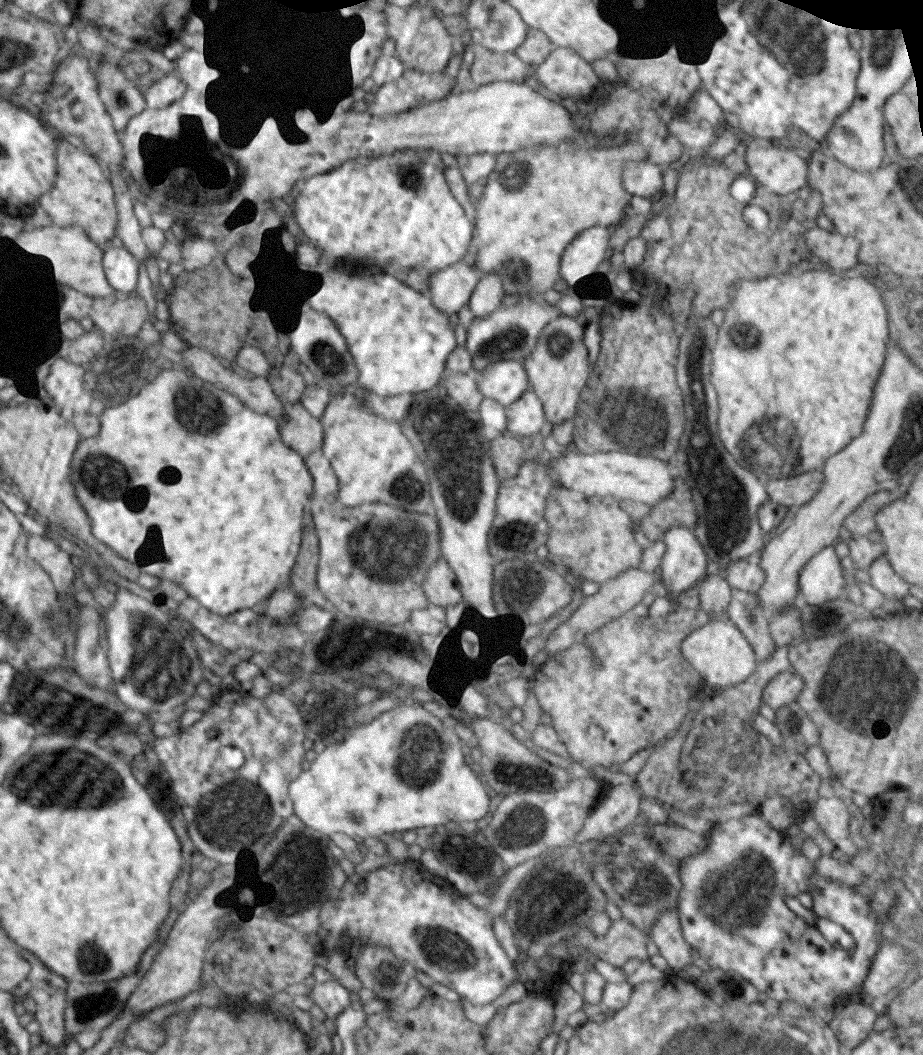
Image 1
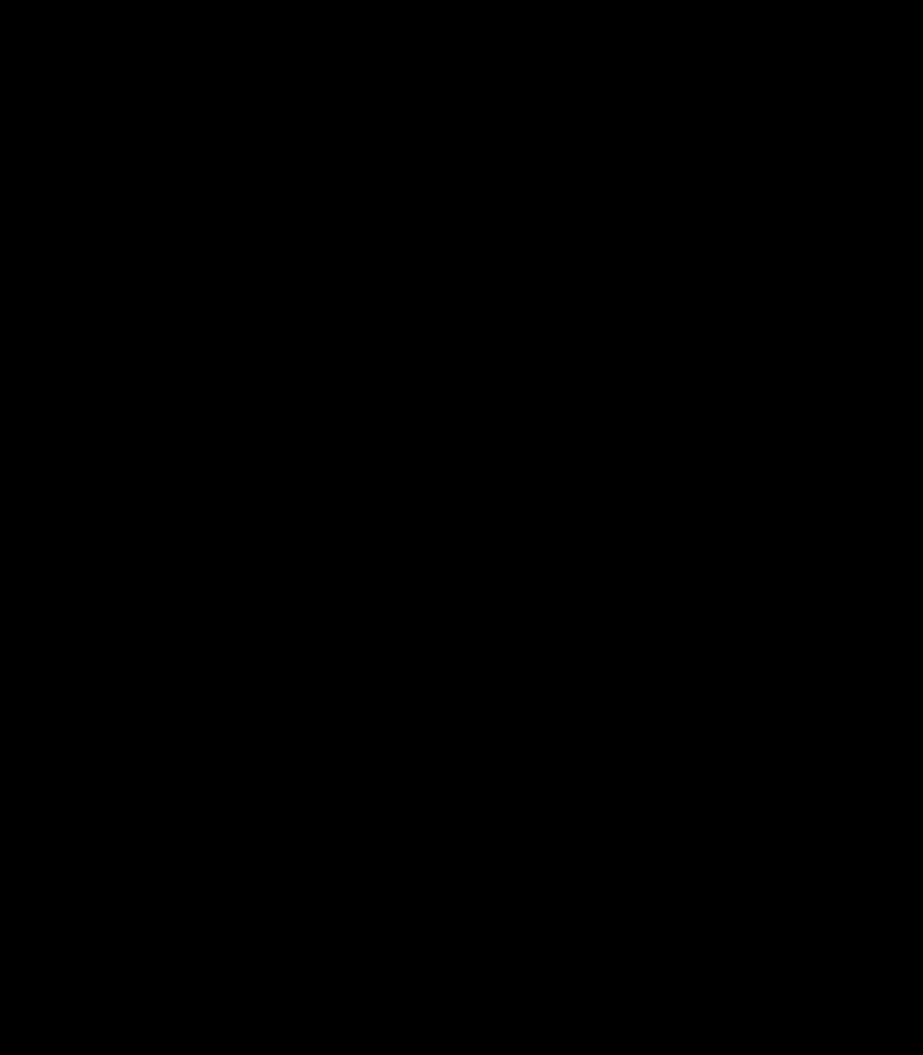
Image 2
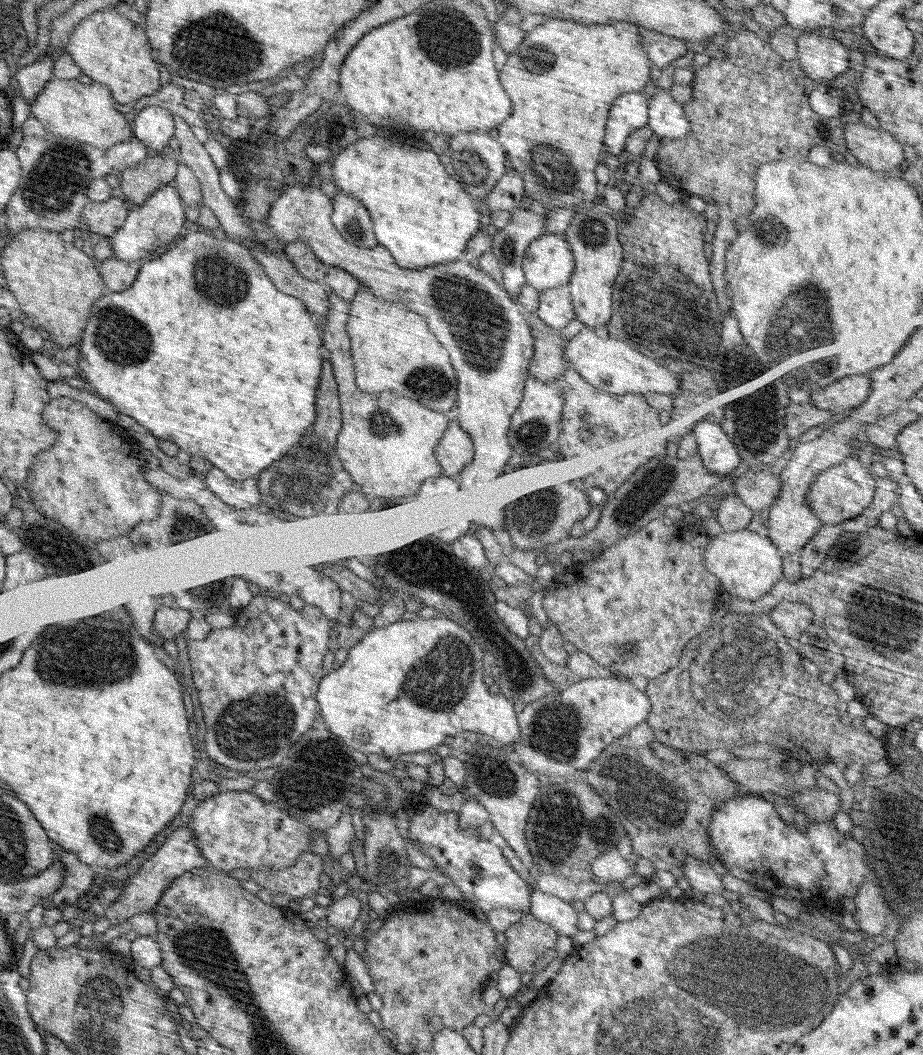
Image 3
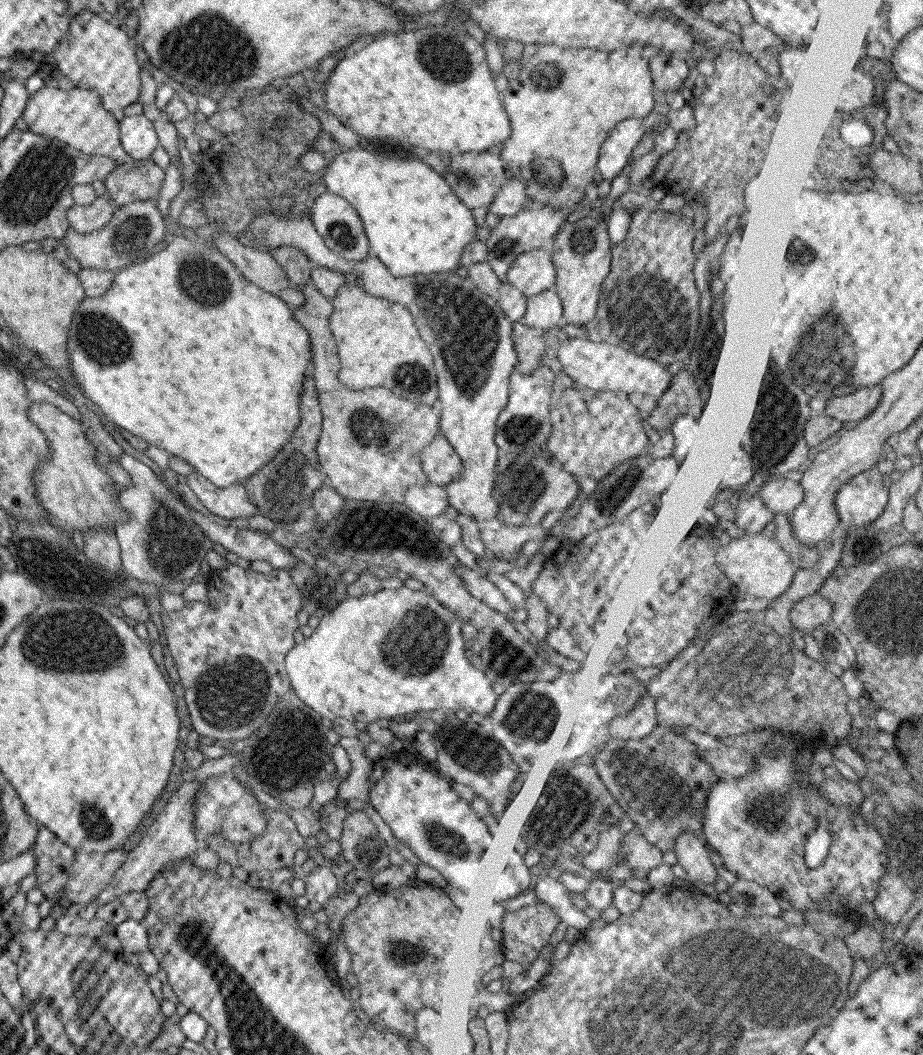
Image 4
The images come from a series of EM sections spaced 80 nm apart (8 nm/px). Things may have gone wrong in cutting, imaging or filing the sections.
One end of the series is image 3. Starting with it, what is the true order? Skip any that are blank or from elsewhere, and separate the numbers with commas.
3, 4, 1

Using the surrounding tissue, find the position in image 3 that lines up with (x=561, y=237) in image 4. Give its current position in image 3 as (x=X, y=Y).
(x=567, y=227)

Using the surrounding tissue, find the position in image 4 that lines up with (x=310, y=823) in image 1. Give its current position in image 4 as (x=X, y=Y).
(x=303, y=702)

